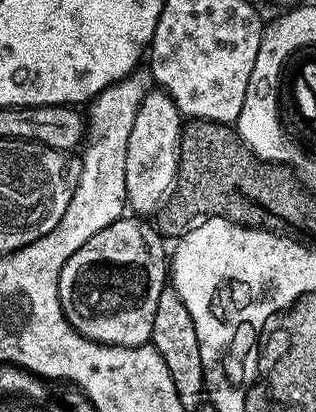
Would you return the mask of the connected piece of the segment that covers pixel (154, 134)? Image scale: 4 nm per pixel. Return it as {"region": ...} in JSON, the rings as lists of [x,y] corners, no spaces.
{"region":[[[152,88],[139,103],[131,139],[127,139],[127,195],[128,208],[137,215],[156,214],[177,184],[177,160],[181,150],[183,118],[164,89]]]}

